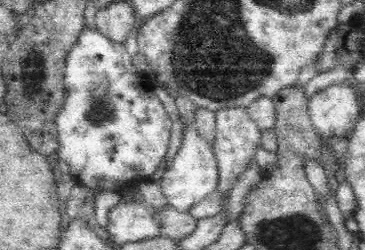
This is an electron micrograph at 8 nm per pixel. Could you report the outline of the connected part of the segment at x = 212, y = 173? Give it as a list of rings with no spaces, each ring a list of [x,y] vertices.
[[[192,124],[184,125],[180,134],[181,132],[182,143],[180,143],[178,151],[173,156],[172,165],[167,168],[163,175],[160,185],[169,206],[186,212],[186,209],[191,208],[192,205],[202,204],[204,200],[207,200],[217,191],[220,169],[218,168],[218,160],[212,141],[208,140]]]

